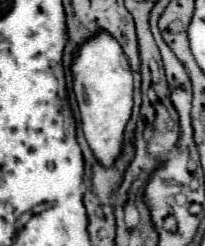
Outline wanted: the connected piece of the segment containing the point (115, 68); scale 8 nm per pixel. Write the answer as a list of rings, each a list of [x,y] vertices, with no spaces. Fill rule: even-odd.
[[[98,34],[86,42],[72,62],[74,72],[74,94],[80,106],[82,130],[92,148],[96,160],[102,166],[114,166],[118,156],[124,152],[124,128],[132,116],[132,72],[126,54],[110,38],[110,34]]]

